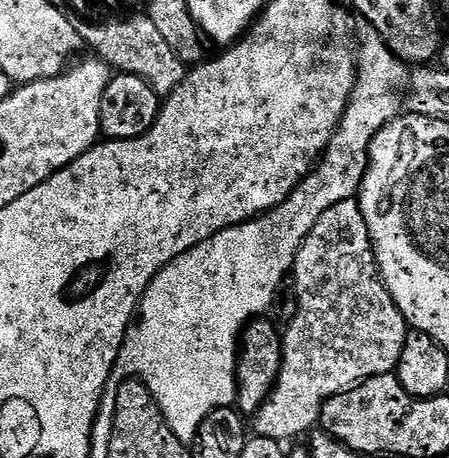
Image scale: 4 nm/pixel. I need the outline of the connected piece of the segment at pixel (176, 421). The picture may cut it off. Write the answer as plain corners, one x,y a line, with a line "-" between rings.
369,23
359,24
356,29
354,90
338,130
332,135
330,146
310,176
302,180
290,198
275,209
243,225
228,227
180,255
171,265
163,267
146,288
146,294
138,302
136,320
126,333
116,369
119,374
123,373
123,378
145,383
149,393
156,399
168,427
172,427
180,440
193,442
200,423
204,423
209,413
235,404
237,346
245,324
255,317
263,316
263,312
271,308
278,285
285,282
293,270
298,248
304,243
308,231
316,227
320,215
324,215
328,207
336,207
336,203
351,200
362,188
362,176
370,168
370,144
389,121
399,116
400,90
407,77
407,66
388,51
388,47
378,37
378,32

